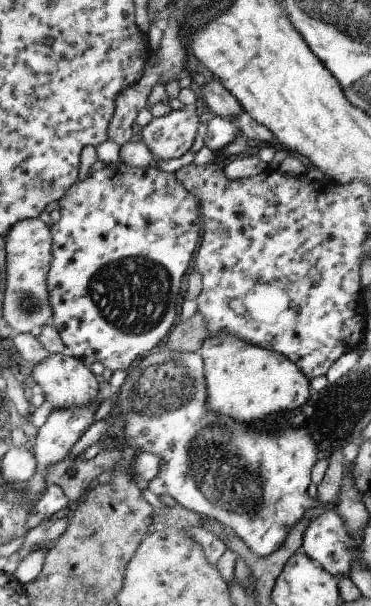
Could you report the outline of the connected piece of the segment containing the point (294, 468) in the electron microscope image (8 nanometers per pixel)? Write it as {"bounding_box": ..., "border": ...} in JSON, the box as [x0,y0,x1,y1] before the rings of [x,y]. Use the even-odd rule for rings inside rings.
{"bounding_box":[113,342,319,557],"border":[[[162,342],[162,346],[157,346],[151,354],[137,360],[137,365],[132,366],[127,370],[127,376],[123,385],[115,390],[114,395],[114,412],[121,413],[119,418],[119,425],[122,426],[123,432],[113,437],[113,443],[120,445],[128,450],[130,455],[131,450],[140,450],[144,453],[152,453],[157,455],[161,460],[159,466],[159,473],[149,482],[149,490],[160,496],[168,494],[174,500],[182,504],[184,508],[192,510],[199,515],[208,516],[210,519],[215,519],[224,527],[232,530],[243,542],[253,550],[254,553],[261,557],[272,554],[284,542],[288,536],[289,530],[302,520],[302,515],[310,506],[316,506],[316,499],[310,498],[306,490],[311,483],[311,470],[315,468],[319,452],[319,446],[314,438],[311,437],[311,432],[307,431],[304,427],[300,428],[280,428],[274,434],[268,434],[264,430],[256,430],[255,425],[248,423],[241,423],[235,421],[229,416],[222,416],[209,409],[207,405],[208,388],[206,380],[206,370],[204,369],[204,358],[199,351],[177,351],[170,345],[170,342]]]}

